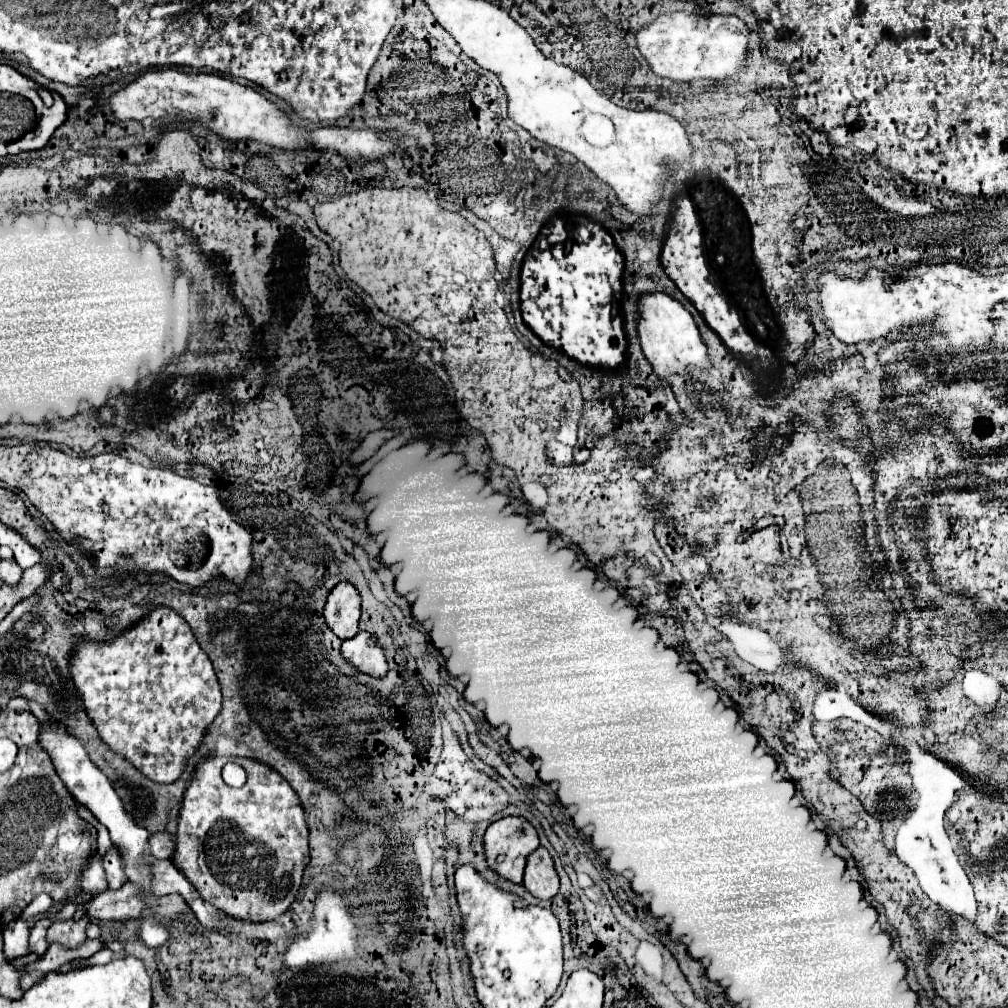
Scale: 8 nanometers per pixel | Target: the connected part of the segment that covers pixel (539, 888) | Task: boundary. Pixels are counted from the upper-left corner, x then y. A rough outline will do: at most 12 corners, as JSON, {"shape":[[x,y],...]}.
{"shape":[[544,847],[528,855],[524,887],[538,899],[558,893],[558,873]]}

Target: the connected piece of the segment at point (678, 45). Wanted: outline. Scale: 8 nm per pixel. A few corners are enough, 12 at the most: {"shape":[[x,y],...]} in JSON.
{"shape":[[668,13],[636,31],[650,69],[722,81],[742,69],[736,15]]}

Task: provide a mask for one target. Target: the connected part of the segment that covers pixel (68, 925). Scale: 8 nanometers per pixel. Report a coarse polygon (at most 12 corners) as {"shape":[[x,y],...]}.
{"shape":[[86,917],[54,923],[48,943],[78,947],[86,941]]}

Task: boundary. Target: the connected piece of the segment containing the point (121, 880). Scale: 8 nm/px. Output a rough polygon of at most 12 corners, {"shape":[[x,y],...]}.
{"shape":[[116,845],[104,855],[108,889],[128,881]]}

